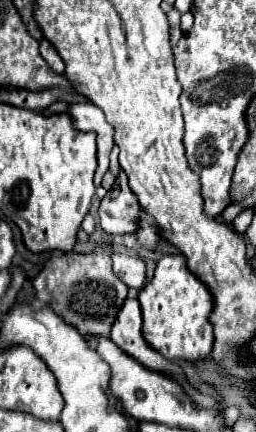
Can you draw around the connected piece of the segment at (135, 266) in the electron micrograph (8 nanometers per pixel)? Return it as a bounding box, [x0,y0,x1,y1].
[113,253,145,289]

